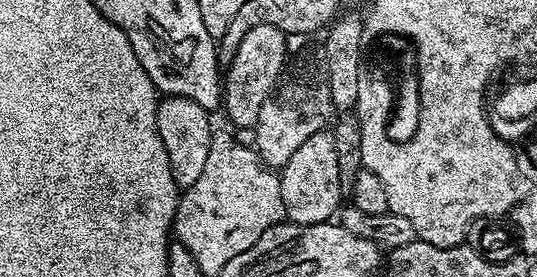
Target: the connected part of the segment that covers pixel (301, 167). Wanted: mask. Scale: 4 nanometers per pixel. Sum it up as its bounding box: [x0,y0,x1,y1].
[280,130,343,226]

